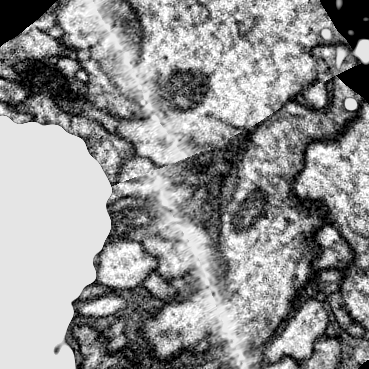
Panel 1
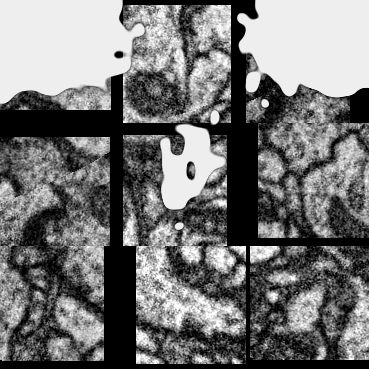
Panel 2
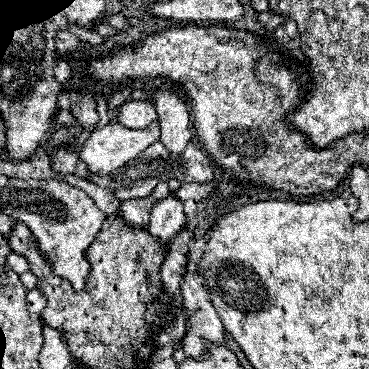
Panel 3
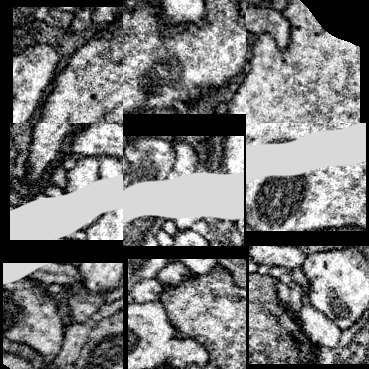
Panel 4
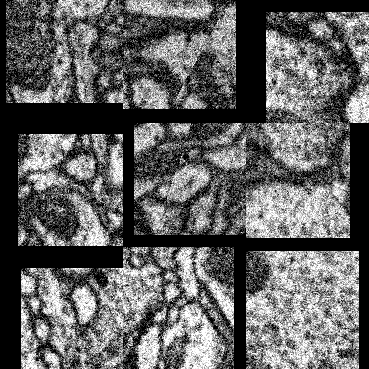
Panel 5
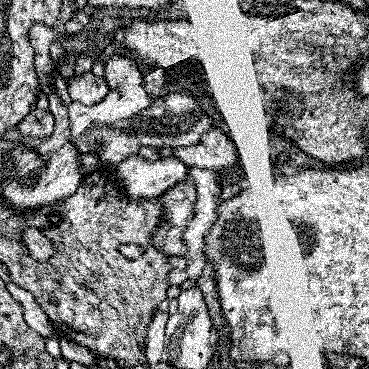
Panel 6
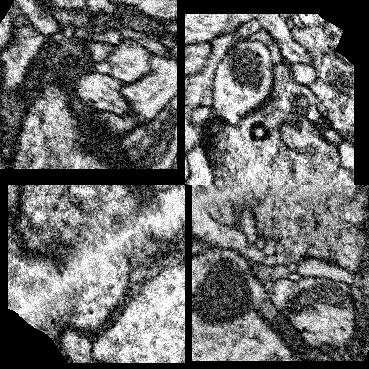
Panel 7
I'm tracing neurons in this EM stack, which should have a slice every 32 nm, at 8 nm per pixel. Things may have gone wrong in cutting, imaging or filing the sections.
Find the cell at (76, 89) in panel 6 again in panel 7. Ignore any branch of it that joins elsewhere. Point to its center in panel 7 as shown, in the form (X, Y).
(128, 62)

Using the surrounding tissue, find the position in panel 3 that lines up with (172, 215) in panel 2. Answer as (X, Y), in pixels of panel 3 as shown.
(176, 162)

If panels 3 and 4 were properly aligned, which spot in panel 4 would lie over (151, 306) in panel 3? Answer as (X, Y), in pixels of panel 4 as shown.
(253, 294)

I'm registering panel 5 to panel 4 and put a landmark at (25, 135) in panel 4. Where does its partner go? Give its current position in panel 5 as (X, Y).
(131, 30)

